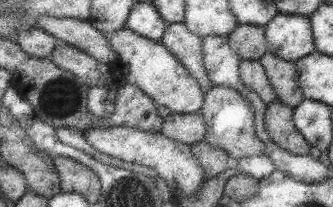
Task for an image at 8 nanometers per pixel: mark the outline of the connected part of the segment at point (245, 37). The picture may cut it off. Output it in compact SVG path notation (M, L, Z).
M238 24L227 38L242 60L258 60L267 53L263 26Z

